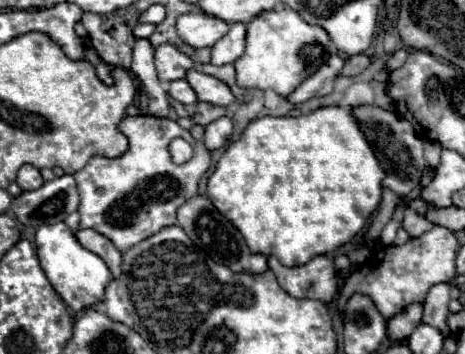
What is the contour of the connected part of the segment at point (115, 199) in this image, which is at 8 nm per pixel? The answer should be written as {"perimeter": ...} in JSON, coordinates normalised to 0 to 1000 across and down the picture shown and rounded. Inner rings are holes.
{"perimeter":[[[273,325],[260,336],[256,370],[277,393],[277,421],[243,449],[200,438],[191,460],[157,500],[174,556],[166,590],[174,607],[170,647],[204,647],[269,715],[351,641],[381,630],[376,602],[398,568],[424,551],[428,506],[449,477],[454,432],[441,421],[437,398],[415,393],[402,364],[385,359],[381,342],[368,342],[359,331]],[[376,387],[406,398],[415,415],[415,444],[394,466],[372,460],[363,438],[363,404]]]}

